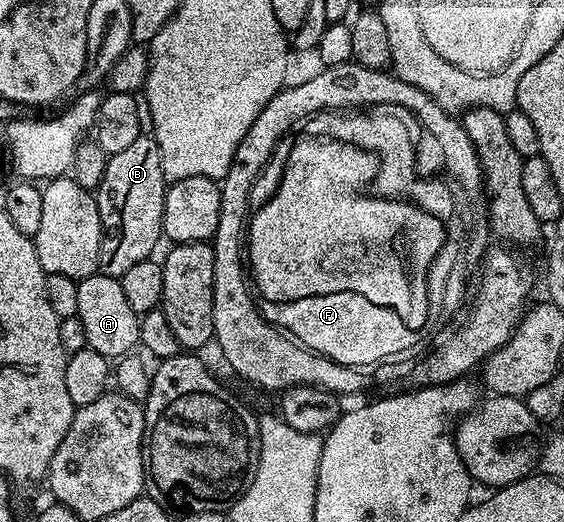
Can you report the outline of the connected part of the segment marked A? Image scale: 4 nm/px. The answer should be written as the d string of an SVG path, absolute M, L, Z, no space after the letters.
M99 272L81 279L78 283L78 312L86 330L88 347L114 360L129 355L140 341L139 315L130 307L119 279Z

